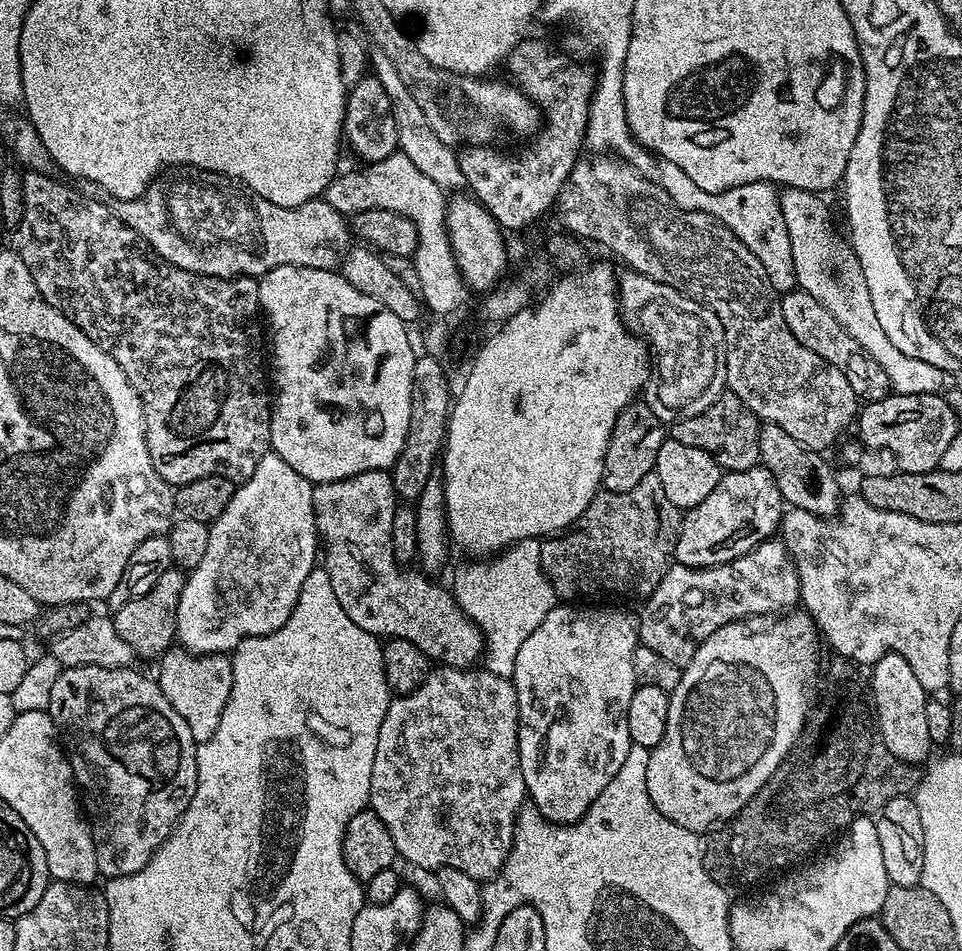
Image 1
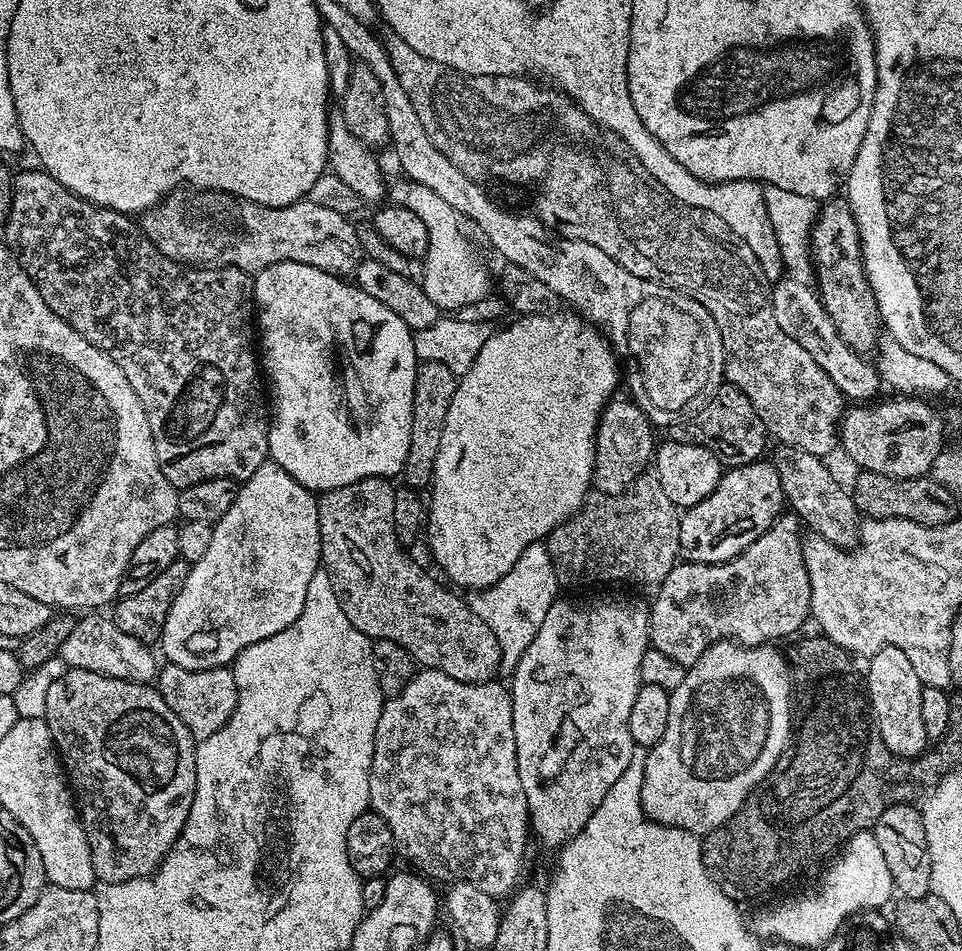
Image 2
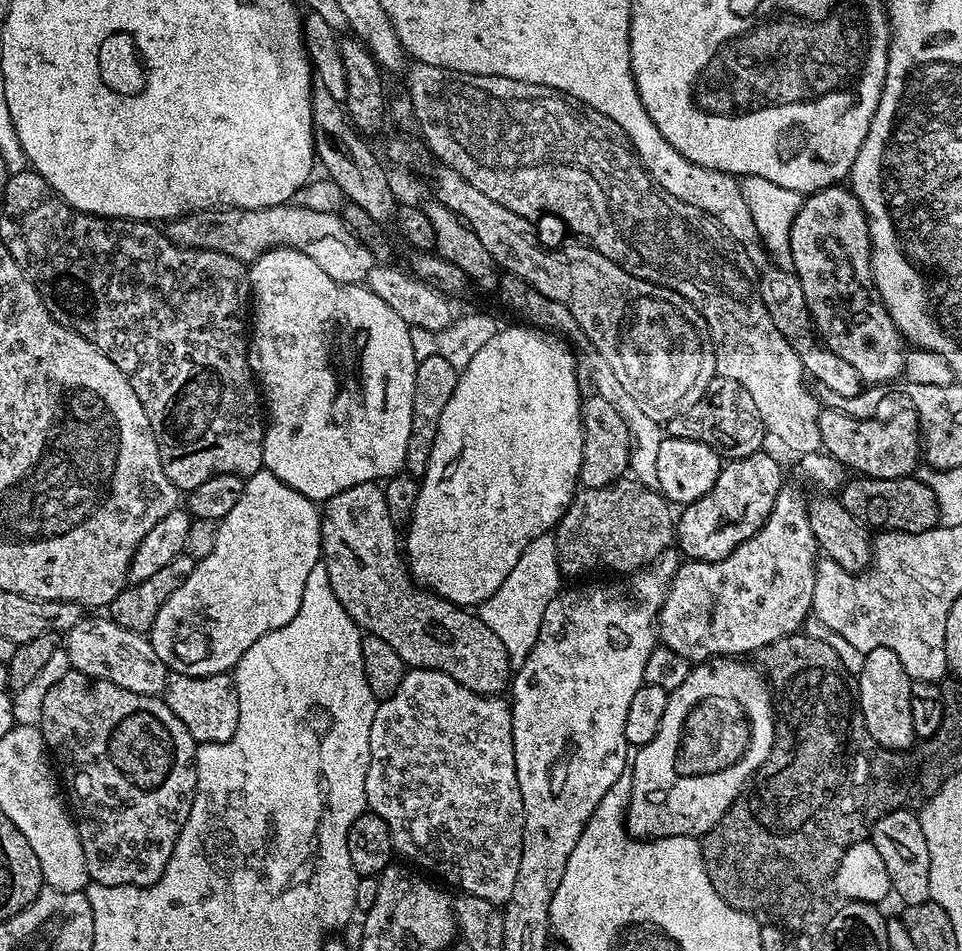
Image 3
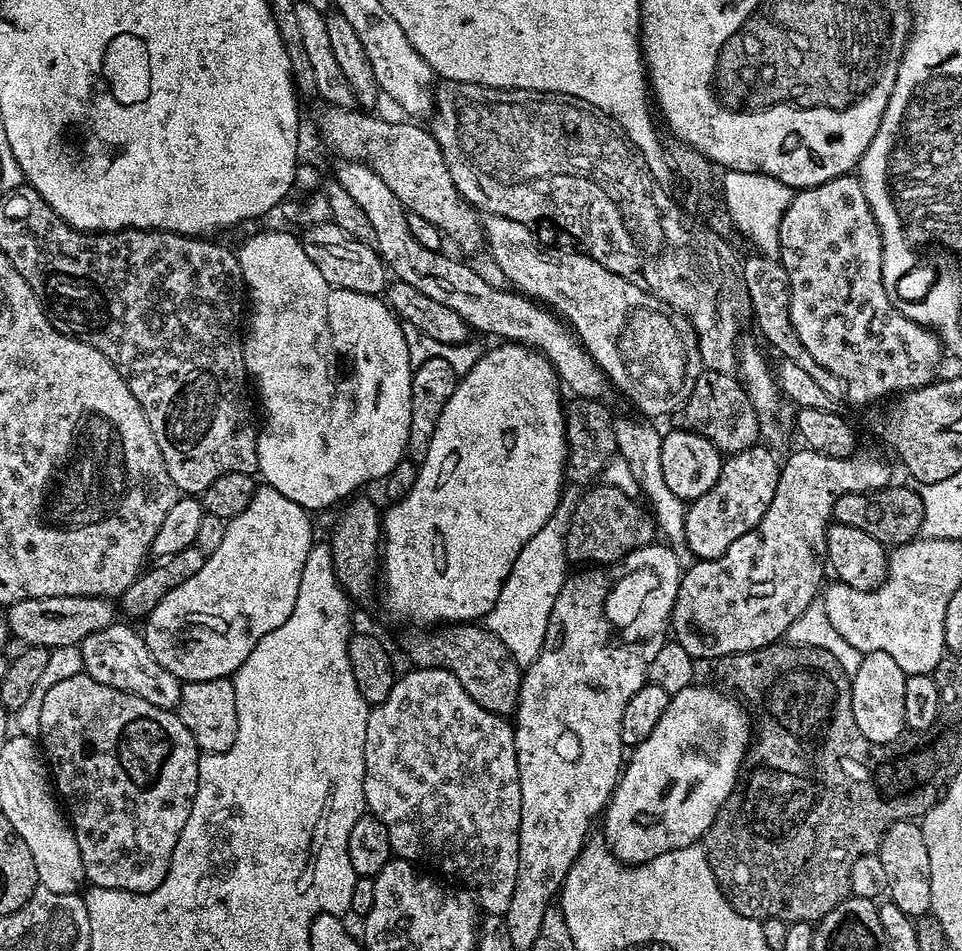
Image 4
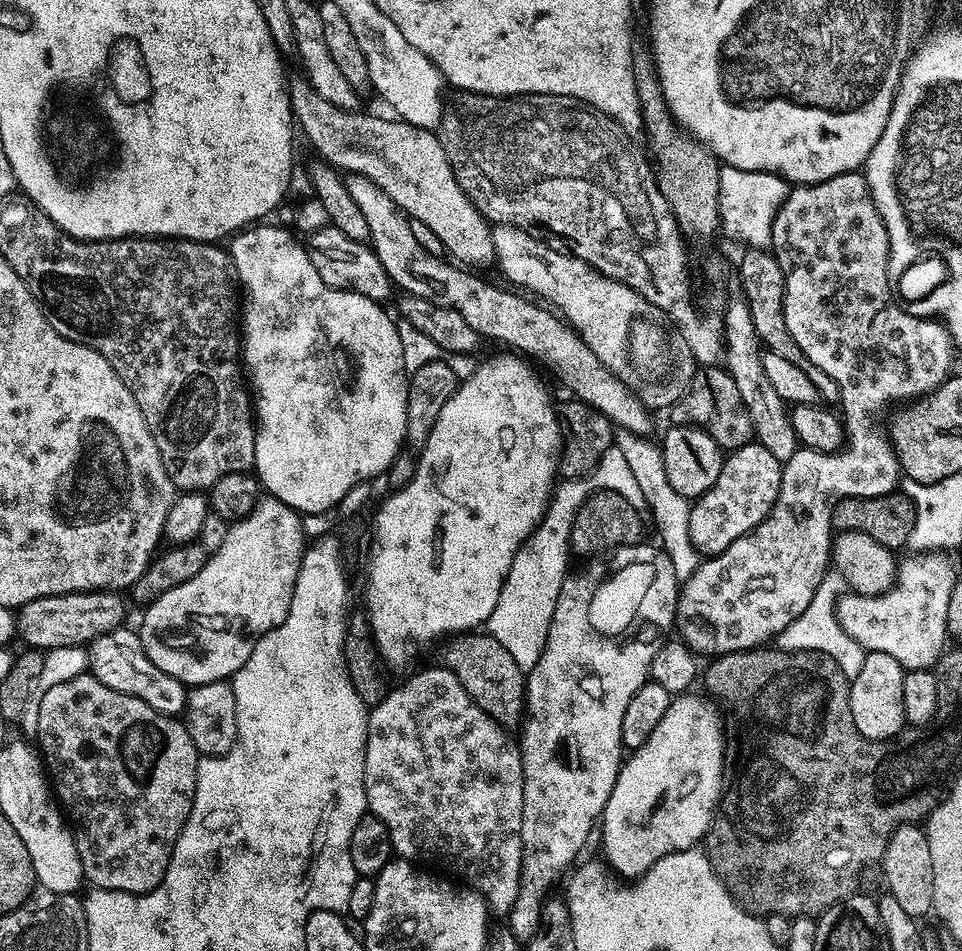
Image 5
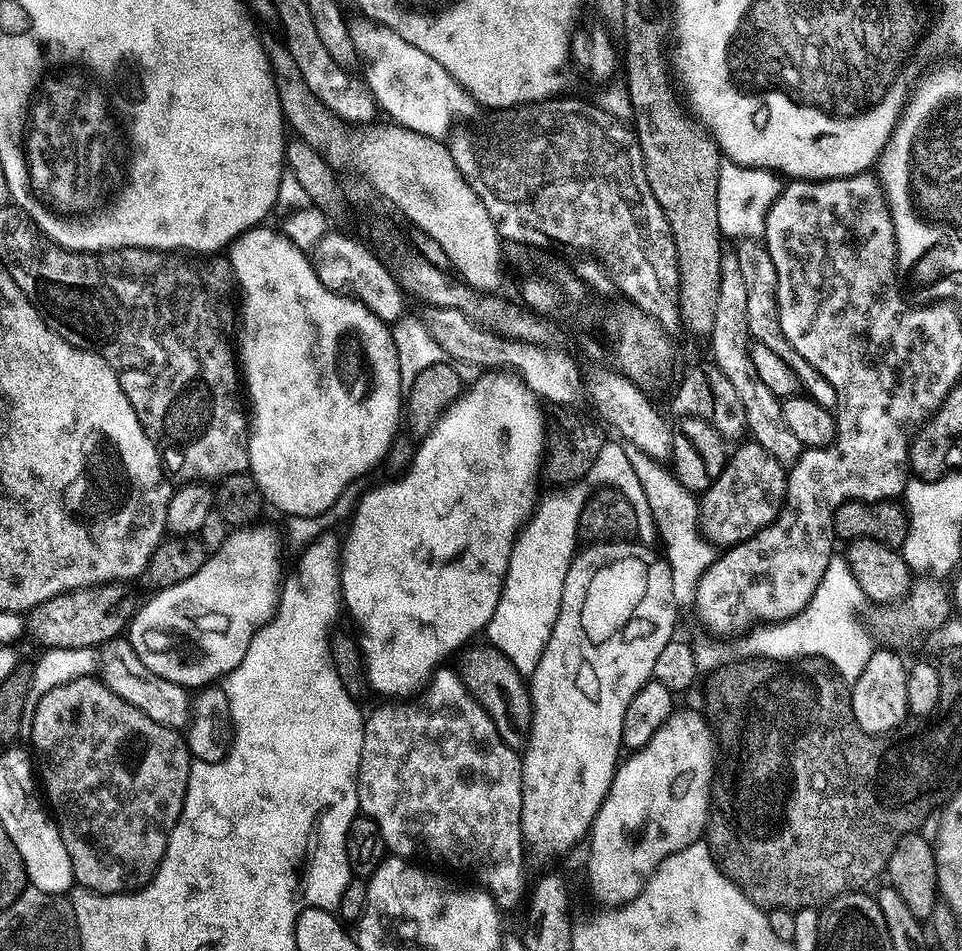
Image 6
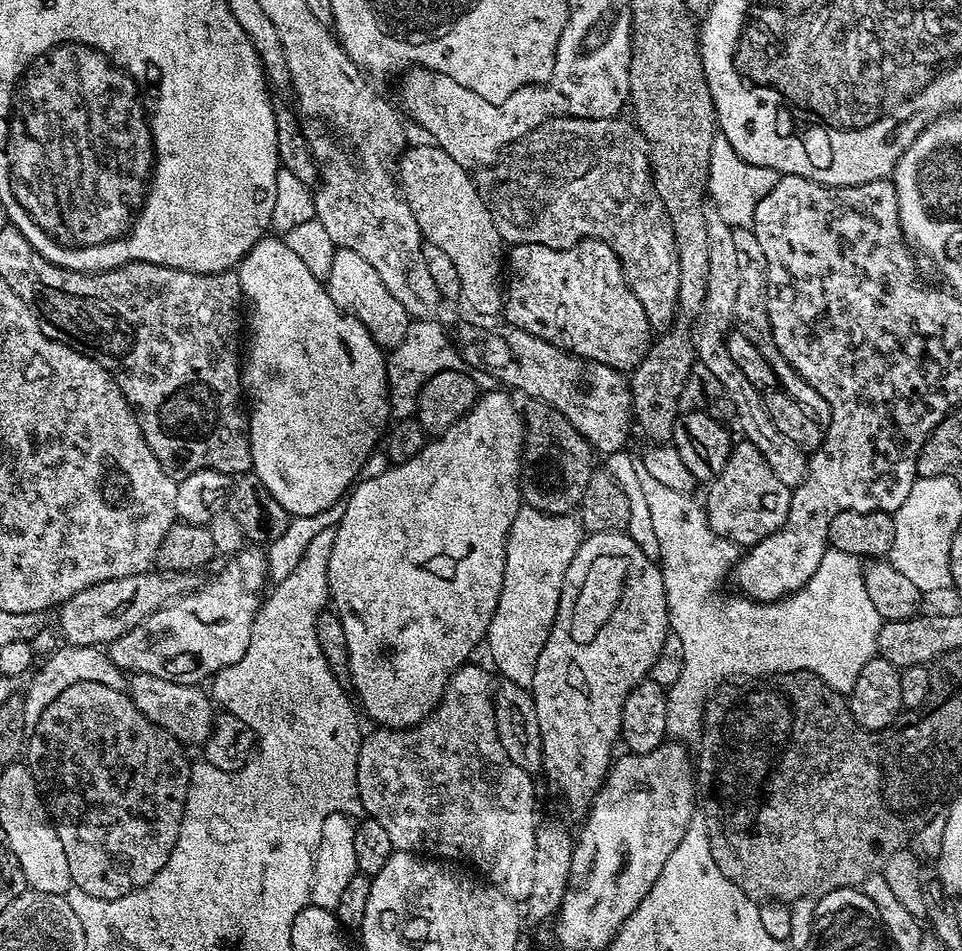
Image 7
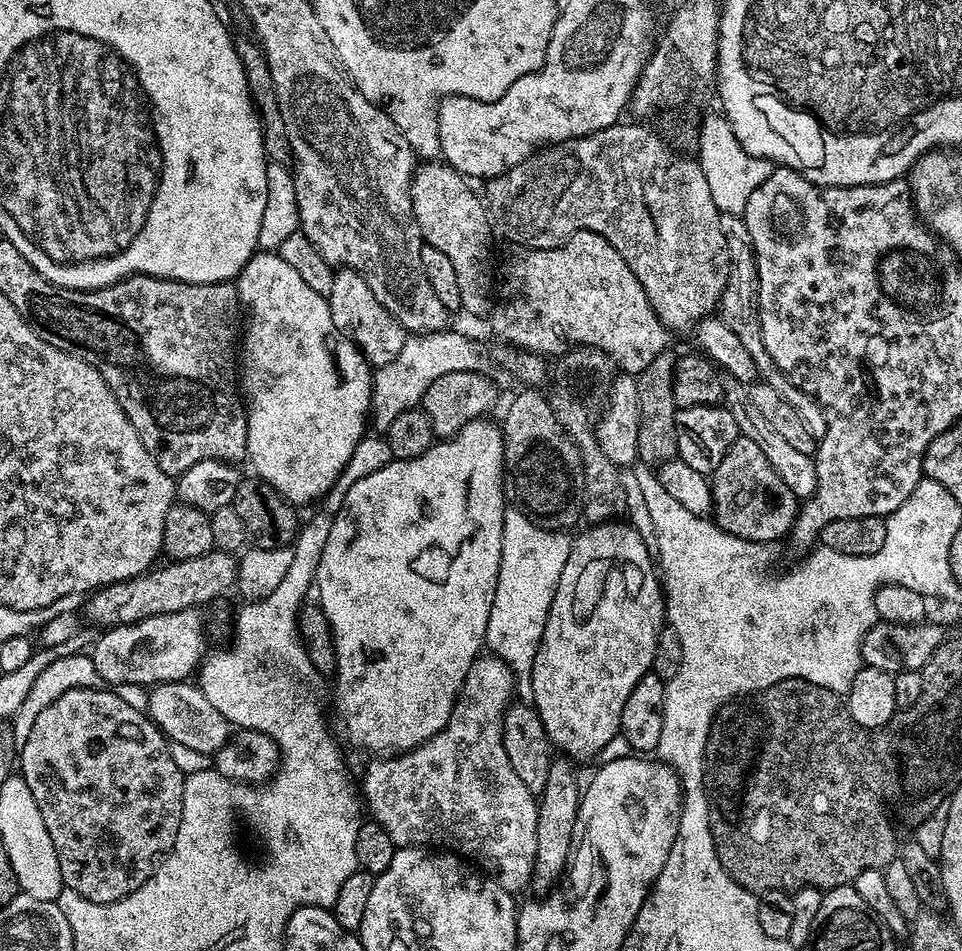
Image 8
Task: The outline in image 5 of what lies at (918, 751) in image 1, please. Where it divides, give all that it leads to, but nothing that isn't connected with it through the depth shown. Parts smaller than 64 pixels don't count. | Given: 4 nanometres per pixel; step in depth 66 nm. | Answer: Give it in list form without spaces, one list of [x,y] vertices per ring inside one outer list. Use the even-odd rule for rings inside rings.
[[[868,652],[862,662],[862,670],[851,677],[848,689],[850,714],[854,714],[854,726],[871,740],[890,740],[905,731],[906,721],[902,710],[902,678],[906,669],[890,654]]]

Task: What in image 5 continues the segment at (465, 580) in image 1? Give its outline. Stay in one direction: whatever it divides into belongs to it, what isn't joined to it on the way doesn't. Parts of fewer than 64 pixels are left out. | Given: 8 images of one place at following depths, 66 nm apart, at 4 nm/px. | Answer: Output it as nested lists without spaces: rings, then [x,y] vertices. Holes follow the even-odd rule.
[[[593,470],[579,476],[577,480],[561,479],[553,487],[548,507],[544,509],[544,517],[518,550],[504,579],[502,594],[498,594],[498,606],[494,606],[488,619],[487,635],[493,636],[502,642],[502,646],[506,646],[506,650],[510,650],[514,662],[518,662],[525,674],[532,671],[540,651],[546,646],[546,634],[554,618],[558,594],[562,590],[565,576],[570,572],[568,556],[572,547],[574,518],[578,518],[578,510],[586,498],[605,487],[598,473]]]

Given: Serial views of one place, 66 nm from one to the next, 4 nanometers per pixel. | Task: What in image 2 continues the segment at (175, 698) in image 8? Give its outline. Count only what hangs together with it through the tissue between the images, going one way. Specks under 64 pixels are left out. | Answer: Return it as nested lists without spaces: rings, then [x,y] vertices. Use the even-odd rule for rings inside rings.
[[[92,612],[77,621],[77,631],[66,638],[59,650],[68,668],[90,670],[92,673],[106,674],[108,677],[122,678],[135,684],[153,683],[159,673],[159,663],[152,654],[153,649],[140,640],[126,634],[111,617]]]

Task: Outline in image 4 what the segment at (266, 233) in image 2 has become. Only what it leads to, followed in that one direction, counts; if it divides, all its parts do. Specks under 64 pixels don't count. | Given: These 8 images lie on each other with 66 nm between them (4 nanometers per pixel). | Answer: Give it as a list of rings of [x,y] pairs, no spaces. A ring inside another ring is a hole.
[[[314,224],[303,233],[302,243],[306,254],[322,270],[322,278],[330,282],[335,288],[354,290],[358,294],[380,296],[390,283],[389,273],[384,267],[380,253],[370,244],[363,244],[346,234],[337,224]]]

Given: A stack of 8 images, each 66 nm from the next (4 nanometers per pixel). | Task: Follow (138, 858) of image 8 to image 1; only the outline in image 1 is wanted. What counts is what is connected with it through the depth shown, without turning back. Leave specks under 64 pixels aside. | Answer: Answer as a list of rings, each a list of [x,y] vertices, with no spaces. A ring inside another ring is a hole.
[[[82,665],[73,668],[65,667],[58,674],[58,682],[54,682],[54,690],[50,690],[50,702],[46,709],[52,717],[56,727],[56,735],[59,743],[64,749],[64,755],[68,757],[72,767],[72,776],[76,779],[78,795],[82,801],[82,811],[92,829],[94,838],[94,854],[98,862],[100,876],[111,878],[114,876],[129,876],[142,866],[150,862],[150,858],[158,849],[164,845],[167,838],[176,828],[177,822],[182,818],[182,814],[190,806],[190,798],[194,798],[196,789],[196,779],[198,778],[198,766],[196,765],[197,742],[190,734],[190,726],[182,722],[182,714],[170,706],[166,694],[162,694],[159,683],[148,676],[143,676],[140,672],[135,672],[135,667],[107,668],[106,666]]]

